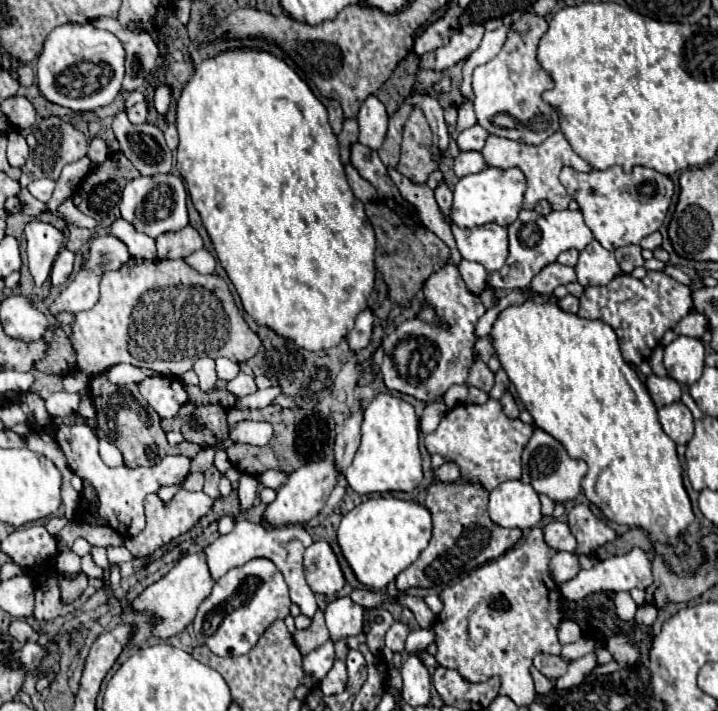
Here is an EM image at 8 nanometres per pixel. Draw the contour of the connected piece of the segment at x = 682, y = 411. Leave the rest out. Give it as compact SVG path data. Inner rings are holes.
M683 402L663 406L659 410L659 422L675 444L687 444L693 438L693 416Z

